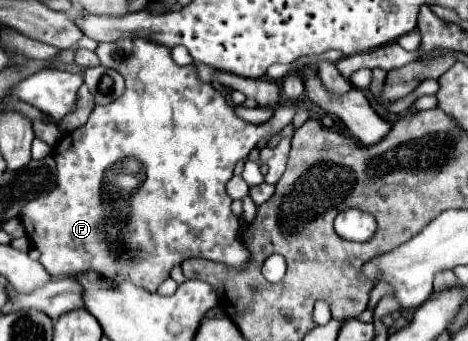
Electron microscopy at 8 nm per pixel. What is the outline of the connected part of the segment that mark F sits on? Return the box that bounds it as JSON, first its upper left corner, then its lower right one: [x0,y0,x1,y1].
[20,36,296,292]

